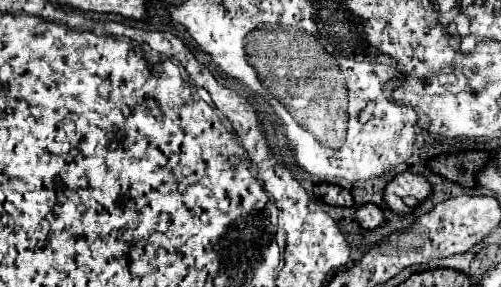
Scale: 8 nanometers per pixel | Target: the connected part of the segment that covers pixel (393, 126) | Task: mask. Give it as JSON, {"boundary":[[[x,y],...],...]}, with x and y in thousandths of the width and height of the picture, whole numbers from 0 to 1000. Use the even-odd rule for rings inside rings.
{"boundary":[[[675,188],[671,216],[687,258],[691,279],[691,321],[695,321],[695,467],[679,523],[663,523],[643,509],[631,481],[623,488],[623,467],[611,460],[583,404],[579,390],[563,369],[559,348],[535,348],[547,376],[547,390],[563,411],[567,453],[575,467],[575,495],[583,523],[591,530],[595,571],[635,613],[675,613],[699,634],[719,634],[719,627],[739,627],[770,606],[774,592],[790,585],[794,571],[814,564],[814,551],[826,537],[826,488],[830,460],[826,439],[834,425],[834,404],[826,376],[802,369],[782,355],[766,307],[778,279],[802,279],[802,258],[766,223],[750,223],[749,213],[727,206],[711,209],[707,192],[689,195]]]}

